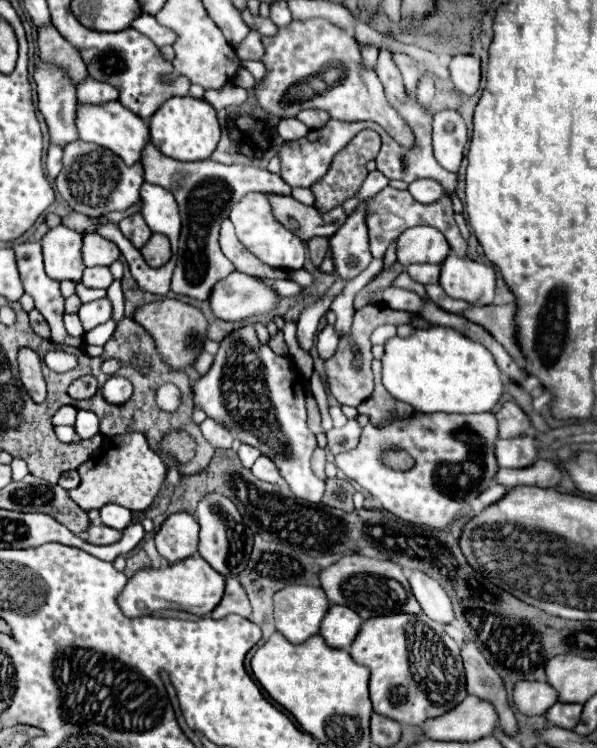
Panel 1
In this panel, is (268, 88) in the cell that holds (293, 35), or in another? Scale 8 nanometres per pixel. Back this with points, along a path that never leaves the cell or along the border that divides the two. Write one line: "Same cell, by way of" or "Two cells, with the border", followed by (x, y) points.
Same cell, by way of (286, 78), (271, 81)

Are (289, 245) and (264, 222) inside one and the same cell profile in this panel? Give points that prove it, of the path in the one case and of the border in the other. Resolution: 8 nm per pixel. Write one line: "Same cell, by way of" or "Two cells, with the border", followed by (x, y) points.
Same cell, by way of (273, 239)

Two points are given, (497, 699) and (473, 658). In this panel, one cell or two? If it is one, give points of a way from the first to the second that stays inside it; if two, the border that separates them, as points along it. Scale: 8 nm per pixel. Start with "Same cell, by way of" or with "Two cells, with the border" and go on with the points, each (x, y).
Same cell, by way of (473, 683)

